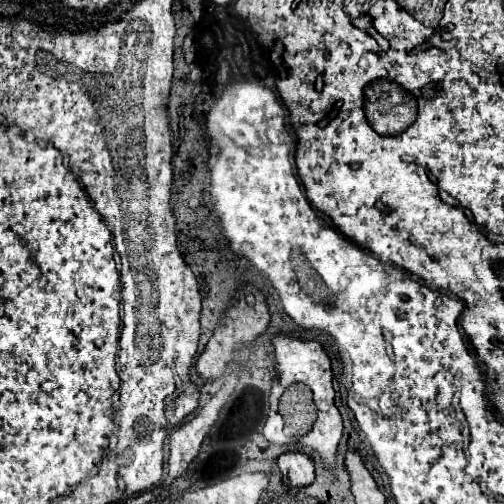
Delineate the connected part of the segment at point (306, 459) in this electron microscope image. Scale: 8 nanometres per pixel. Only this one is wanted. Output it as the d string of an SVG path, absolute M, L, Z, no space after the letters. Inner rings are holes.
M284 452L278 458L284 484L302 488L314 480L314 462L308 454L302 452Z

